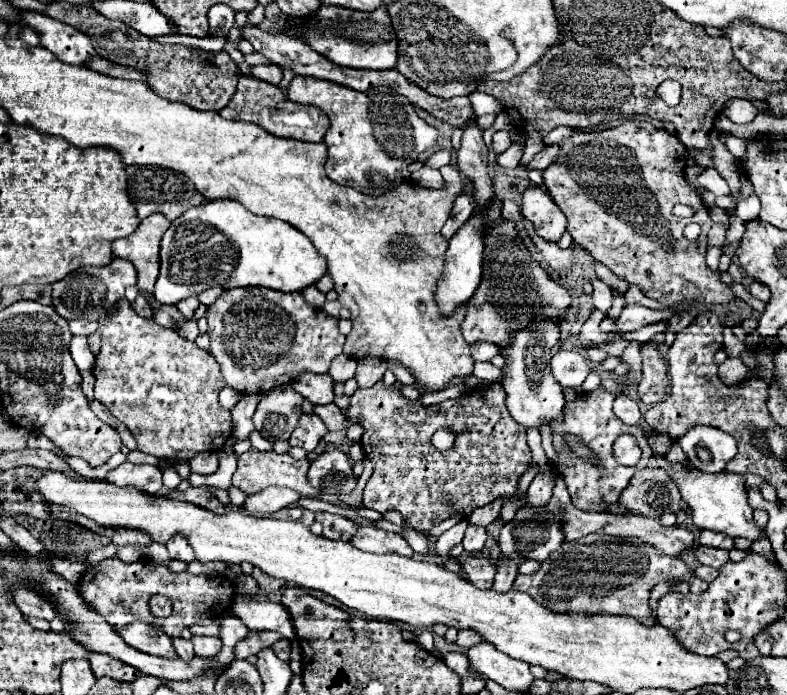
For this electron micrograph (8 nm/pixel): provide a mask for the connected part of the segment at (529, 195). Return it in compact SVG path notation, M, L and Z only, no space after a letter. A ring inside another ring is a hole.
M532 186L528 188L524 194L522 194L522 216L526 220L532 222L536 234L540 238L544 238L546 242L558 242L562 238L562 234L566 232L566 216L562 214L562 210L554 204L554 200L550 200L548 192L544 188L538 188L538 186Z

